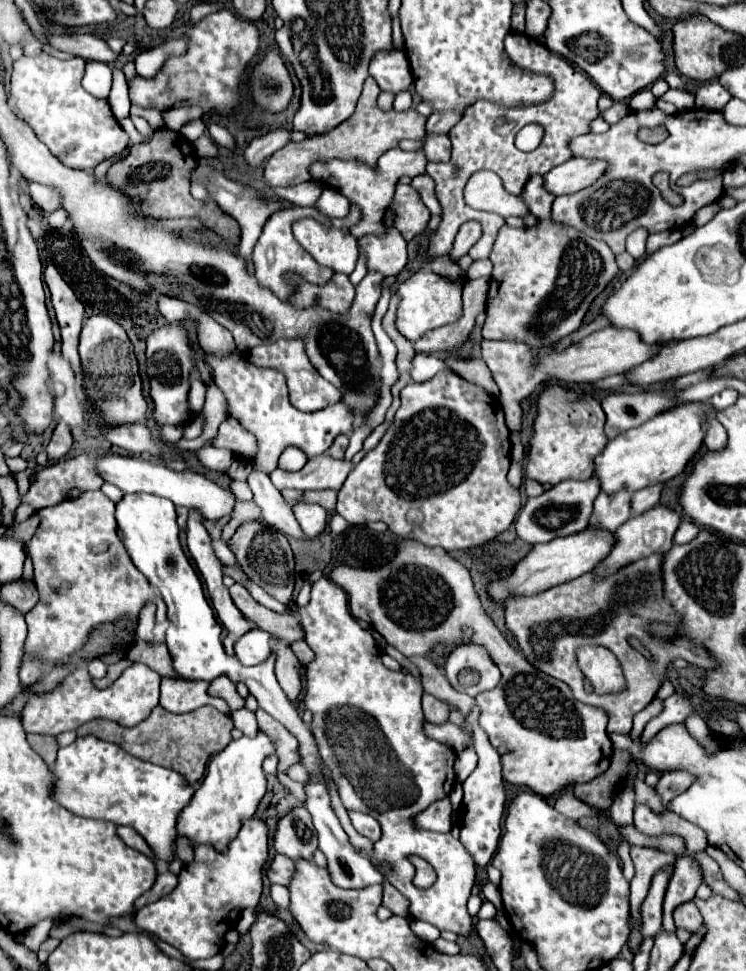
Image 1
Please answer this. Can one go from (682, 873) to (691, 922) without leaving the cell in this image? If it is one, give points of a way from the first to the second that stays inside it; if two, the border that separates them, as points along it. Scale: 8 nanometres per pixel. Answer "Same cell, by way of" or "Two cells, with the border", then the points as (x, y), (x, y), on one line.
Two cells, with the border (677, 928), (673, 918), (673, 912), (678, 907), (680, 907), (681, 904), (687, 903), (689, 900), (693, 900)

